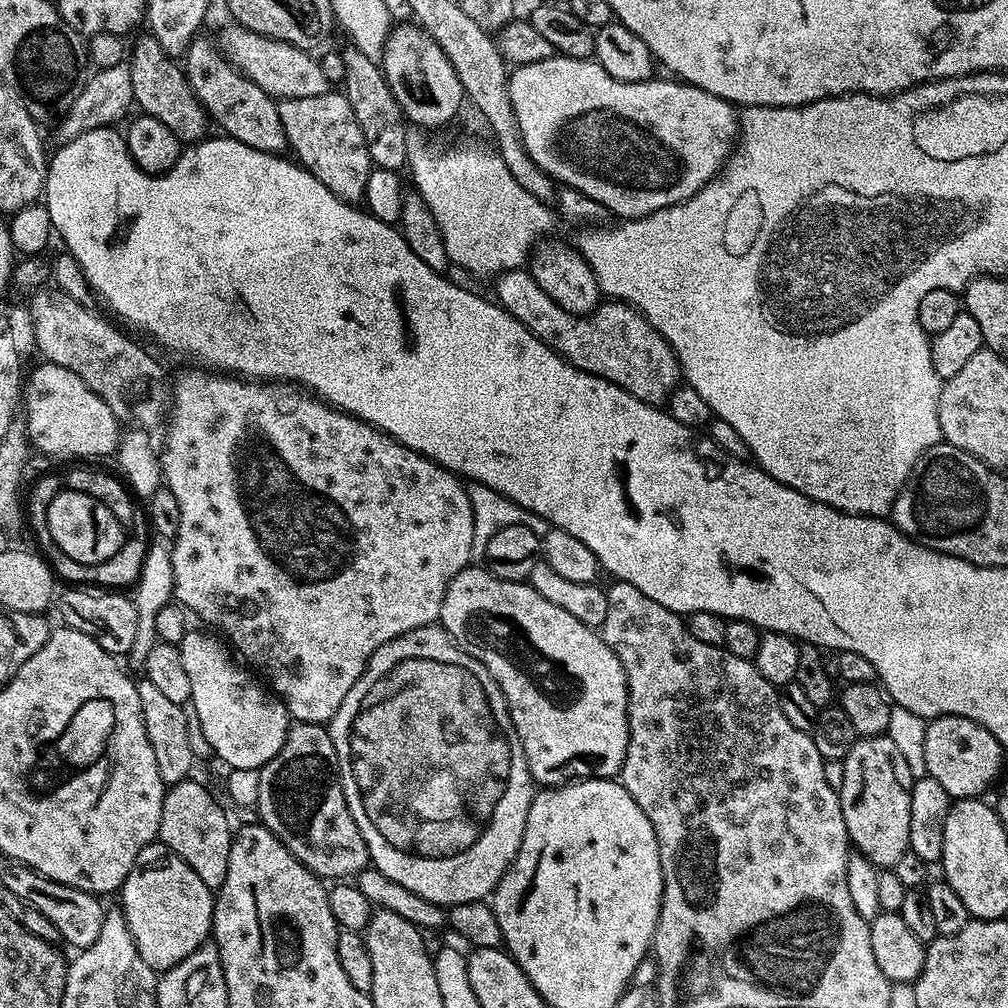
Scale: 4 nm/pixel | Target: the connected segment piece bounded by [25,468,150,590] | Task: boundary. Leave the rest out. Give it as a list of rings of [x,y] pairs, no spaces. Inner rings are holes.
[[[72,468],[62,474],[51,474],[46,472],[35,482],[31,483],[29,487],[30,494],[26,496],[25,511],[26,522],[29,529],[32,528],[36,540],[40,546],[39,551],[41,555],[48,561],[49,568],[60,579],[60,577],[73,585],[93,586],[96,588],[105,588],[108,590],[120,590],[127,588],[126,586],[135,585],[137,580],[141,576],[143,570],[143,564],[149,551],[149,541],[146,540],[142,534],[136,534],[134,536],[129,535],[122,547],[118,552],[114,554],[113,558],[108,558],[105,562],[100,563],[82,563],[77,562],[74,558],[70,558],[68,554],[63,553],[59,549],[58,544],[54,542],[54,538],[51,537],[49,522],[46,517],[49,513],[50,503],[53,502],[57,494],[64,489],[71,492],[88,492],[92,488],[97,488],[102,483],[102,476],[98,473],[92,472],[86,468]],[[40,504],[44,504],[44,510],[46,512],[40,512]]]

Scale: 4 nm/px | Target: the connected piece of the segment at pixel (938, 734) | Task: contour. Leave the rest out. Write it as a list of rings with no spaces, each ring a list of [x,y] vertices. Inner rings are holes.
[[[938,716],[927,721],[926,730],[926,770],[951,796],[953,801],[983,797],[984,791],[997,783],[996,775],[1004,764],[1005,749],[978,722],[961,716]]]

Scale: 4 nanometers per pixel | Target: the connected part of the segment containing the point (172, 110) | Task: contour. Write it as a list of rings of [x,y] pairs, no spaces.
[[[144,34],[136,40],[130,59],[130,82],[132,83],[132,99],[135,107],[145,116],[153,116],[162,122],[162,126],[170,126],[170,130],[185,145],[197,143],[205,139],[204,132],[210,128],[210,117],[205,112],[194,90],[188,84],[183,67],[173,57],[165,55],[162,46],[151,34]]]

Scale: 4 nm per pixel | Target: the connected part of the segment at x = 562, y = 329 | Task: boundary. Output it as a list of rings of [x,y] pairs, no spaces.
[[[512,268],[509,272],[501,272],[495,277],[494,284],[495,303],[505,308],[514,318],[518,318],[518,322],[522,322],[522,326],[526,326],[530,334],[537,336],[546,346],[556,349],[565,360],[569,360],[574,367],[581,368],[583,372],[606,378],[622,390],[634,394],[634,398],[657,406],[663,405],[670,393],[681,383],[680,363],[674,350],[662,338],[662,334],[658,334],[658,330],[654,330],[654,326],[650,326],[647,318],[632,305],[609,299],[597,304],[593,312],[576,316],[572,312],[562,310],[562,306],[558,306],[558,302],[554,302],[554,298],[550,298],[550,294],[542,290],[542,286],[538,286],[531,271],[524,268]]]

